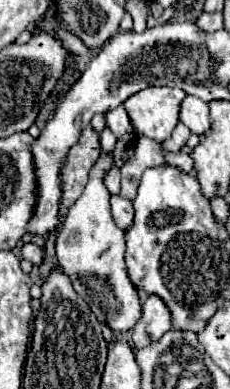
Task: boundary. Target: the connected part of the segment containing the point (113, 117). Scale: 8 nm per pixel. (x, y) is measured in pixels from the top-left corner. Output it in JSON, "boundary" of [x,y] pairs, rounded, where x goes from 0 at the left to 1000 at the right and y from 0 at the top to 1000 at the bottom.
{"boundary":[[[535,270],[500,275],[491,285],[474,285],[457,296],[457,311],[465,311],[465,326],[509,347],[509,357],[535,357],[535,362],[578,362],[596,352],[596,337],[587,326],[570,321],[561,311],[561,296],[543,285]]]}

